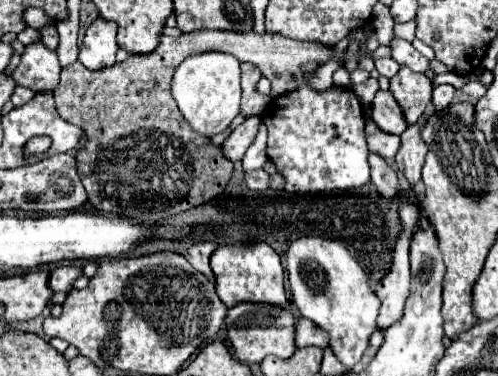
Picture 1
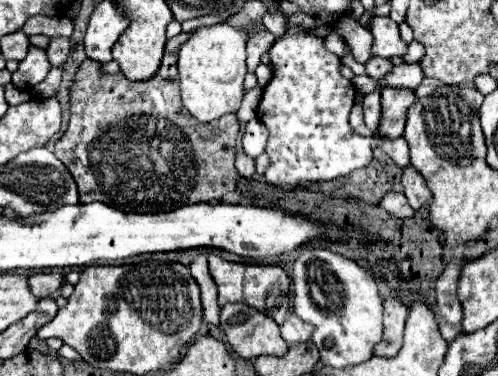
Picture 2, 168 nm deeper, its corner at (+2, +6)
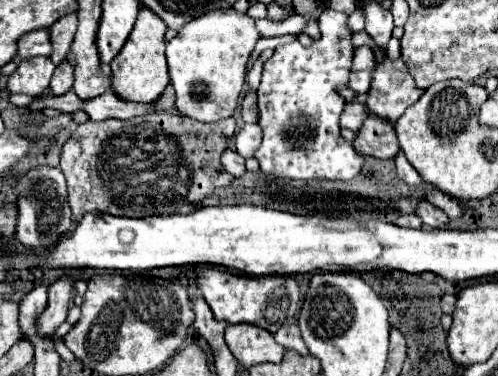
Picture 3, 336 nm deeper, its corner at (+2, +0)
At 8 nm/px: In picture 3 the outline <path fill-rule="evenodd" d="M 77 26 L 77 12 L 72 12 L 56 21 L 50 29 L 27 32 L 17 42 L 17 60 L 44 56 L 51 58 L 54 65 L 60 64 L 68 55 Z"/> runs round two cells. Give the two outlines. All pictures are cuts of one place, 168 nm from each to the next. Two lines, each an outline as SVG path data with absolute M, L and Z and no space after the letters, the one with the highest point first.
M72 12L66 14L50 27L52 53L49 58L54 62L54 65L60 64L68 55L75 32L77 32L77 26L77 12Z
M38 29L27 32L17 42L17 60L24 61L35 56L49 57L52 53L49 29Z

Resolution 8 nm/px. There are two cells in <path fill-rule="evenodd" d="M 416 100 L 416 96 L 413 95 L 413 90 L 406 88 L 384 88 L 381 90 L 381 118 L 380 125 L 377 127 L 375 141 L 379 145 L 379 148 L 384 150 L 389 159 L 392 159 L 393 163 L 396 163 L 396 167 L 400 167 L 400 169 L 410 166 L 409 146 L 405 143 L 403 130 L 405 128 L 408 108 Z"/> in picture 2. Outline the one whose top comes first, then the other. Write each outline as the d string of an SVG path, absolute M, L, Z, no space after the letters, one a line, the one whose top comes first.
M406 88L381 90L381 118L376 137L391 140L403 137L408 108L416 100L413 90Z
M376 137L375 141L379 148L386 152L389 159L396 163L396 167L403 169L410 166L409 146L405 143L404 137L395 138L394 140Z

